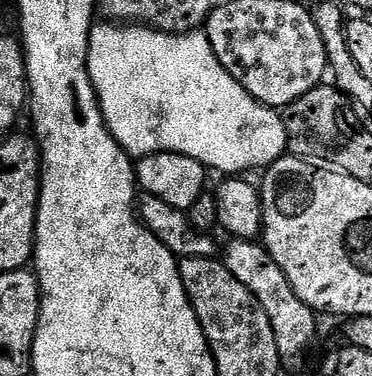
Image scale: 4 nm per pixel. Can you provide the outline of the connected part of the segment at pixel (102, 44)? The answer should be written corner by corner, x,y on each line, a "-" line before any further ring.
100,24
93,25
92,35
88,41
88,74
92,78
92,86
96,89
96,98
100,102
100,111
104,113
104,125
108,131
116,138
116,143
129,154
129,156
143,156
146,154
181,154
190,156
198,160
205,168
212,166
216,170
221,170
224,176
240,176
244,170
252,170
255,166
267,168
273,162
285,157
289,149
286,128
283,126
281,115
273,107
264,106
214,56
214,48
210,44
207,33
189,32
186,34
163,34
161,30
153,30
146,26
137,26
135,24

